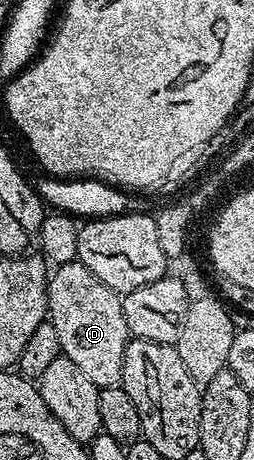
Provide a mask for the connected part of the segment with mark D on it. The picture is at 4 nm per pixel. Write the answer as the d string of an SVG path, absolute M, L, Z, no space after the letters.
M73 261L71 263L59 263L53 268L52 274L48 279L48 321L52 325L56 325L56 333L60 337L60 345L62 346L62 354L69 356L70 359L80 365L80 369L84 369L84 373L88 373L88 377L92 377L92 381L97 387L112 387L122 382L122 370L124 369L124 353L126 352L126 345L130 342L132 336L128 325L124 321L124 309L122 308L122 300L119 292L113 291L111 287L106 285L104 281L98 279L92 273L92 269L88 269L82 263Z

